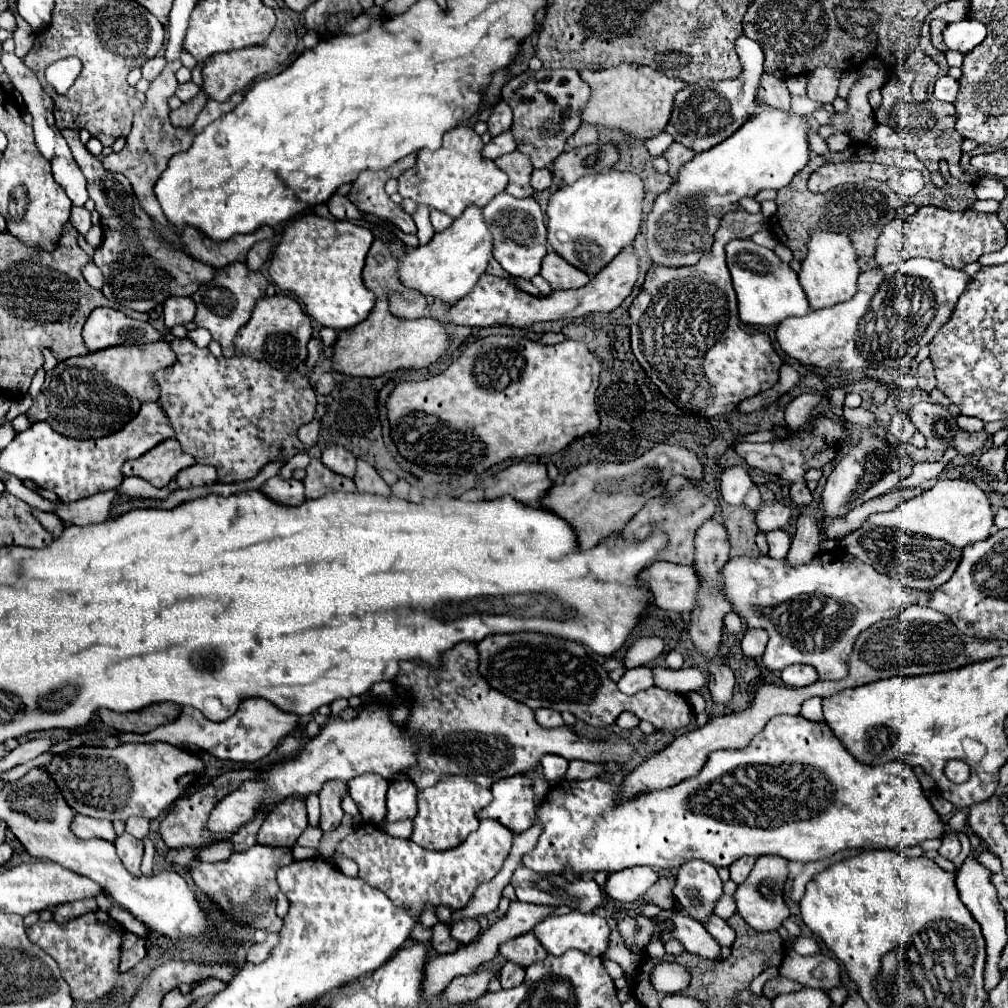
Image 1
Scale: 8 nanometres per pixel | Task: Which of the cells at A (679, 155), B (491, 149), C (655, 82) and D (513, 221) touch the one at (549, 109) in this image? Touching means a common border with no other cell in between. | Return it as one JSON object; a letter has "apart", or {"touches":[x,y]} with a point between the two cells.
{"A":"apart","B":{"touches":[513,139]},"C":{"touches":[589,95]},"D":"apart"}

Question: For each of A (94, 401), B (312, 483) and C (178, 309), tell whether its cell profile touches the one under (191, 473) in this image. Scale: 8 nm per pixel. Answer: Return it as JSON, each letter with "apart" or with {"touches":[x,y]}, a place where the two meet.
{"A":"apart","B":"apart","C":"apart"}

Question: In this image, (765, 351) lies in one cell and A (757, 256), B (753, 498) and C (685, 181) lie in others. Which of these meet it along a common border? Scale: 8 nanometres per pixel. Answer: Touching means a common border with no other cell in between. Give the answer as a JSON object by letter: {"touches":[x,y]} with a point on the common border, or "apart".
{"A":{"touches":[730,275]},"B":"apart","C":{"touches":[701,253]}}

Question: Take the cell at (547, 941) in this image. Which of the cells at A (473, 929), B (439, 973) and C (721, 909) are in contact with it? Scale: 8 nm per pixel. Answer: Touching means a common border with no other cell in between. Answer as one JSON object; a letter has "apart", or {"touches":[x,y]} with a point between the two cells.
{"A":"apart","B":{"touches":[541,921]},"C":"apart"}

